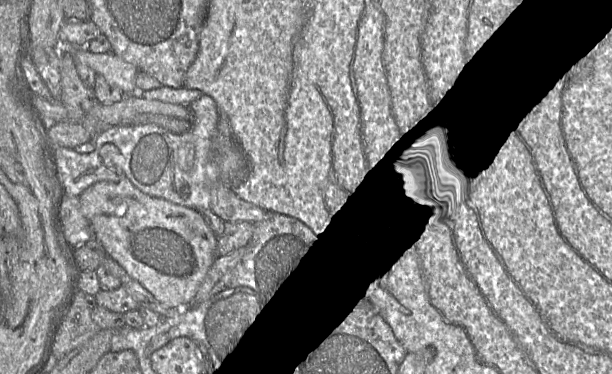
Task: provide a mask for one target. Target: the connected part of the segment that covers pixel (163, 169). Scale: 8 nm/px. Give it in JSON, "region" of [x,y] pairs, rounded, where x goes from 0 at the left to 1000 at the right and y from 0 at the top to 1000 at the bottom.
{"region":[[[263,230],[257,238],[235,243],[230,262],[306,283],[315,310],[310,348],[304,356],[286,358],[248,329],[198,332],[162,353],[154,369],[157,398],[149,409],[131,412],[109,393],[90,393],[93,473],[108,508],[108,524],[129,527],[137,508],[162,484],[194,487],[199,479],[209,479],[237,519],[330,564],[343,553],[343,503],[350,489],[361,487],[384,505],[402,484],[408,463],[408,439],[389,388],[387,393],[361,393],[361,404],[356,409],[348,404],[358,302],[355,281],[345,259],[324,241],[302,233],[283,238]]]}

